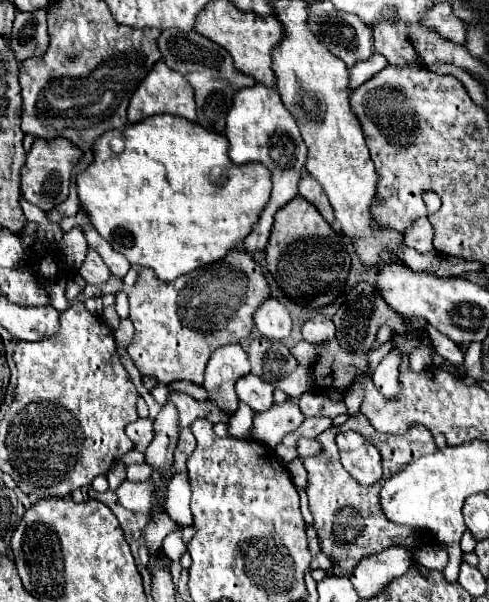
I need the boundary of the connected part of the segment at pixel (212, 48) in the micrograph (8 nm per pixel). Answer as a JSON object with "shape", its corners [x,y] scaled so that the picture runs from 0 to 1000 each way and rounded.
{"shape":[[[358,47],[329,50],[329,60],[321,63],[321,76],[325,76],[333,103],[350,116],[374,123],[382,130],[382,136],[395,143],[399,169],[403,169],[403,203],[419,213],[456,219],[460,216],[460,193],[472,179],[481,153],[489,146],[517,143],[521,133],[513,133],[513,126],[489,120],[476,110],[476,96],[468,93],[468,86],[460,80],[452,80],[448,73],[411,60],[407,53],[395,53],[395,50],[374,53],[374,50],[358,50]]]}

